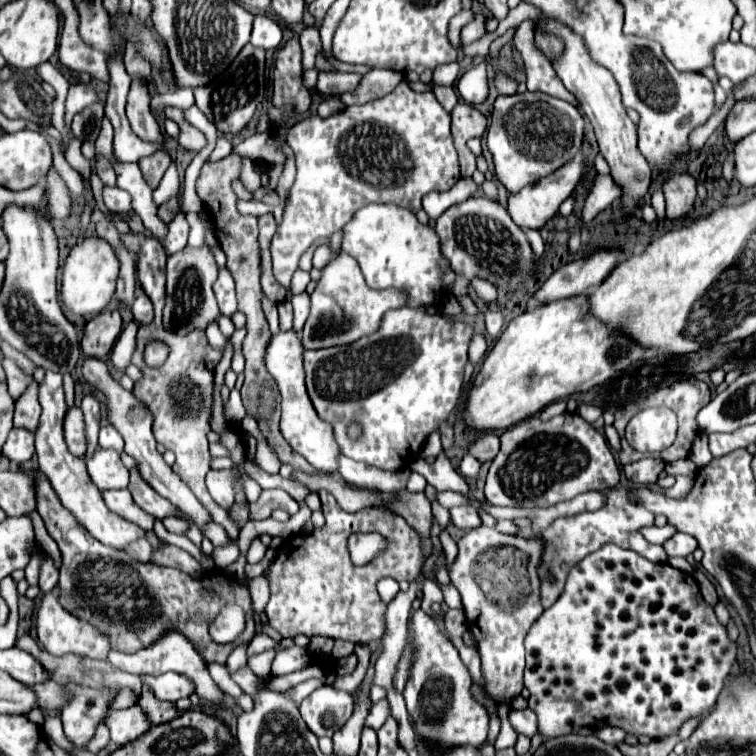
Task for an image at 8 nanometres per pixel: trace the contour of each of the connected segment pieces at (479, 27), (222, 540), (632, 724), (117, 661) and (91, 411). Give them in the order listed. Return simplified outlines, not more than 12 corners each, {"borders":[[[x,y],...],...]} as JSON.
{"borders":[[[476,16],[474,22],[460,32],[462,46],[480,40],[484,30],[484,18]],[[210,522],[204,528],[204,536],[214,546],[228,542],[224,528]],[[604,544],[524,640],[546,740],[676,734],[736,644],[692,574]],[[174,628],[136,654],[108,660],[130,674],[188,676],[200,700],[224,704],[222,688]],[[88,392],[82,400],[82,412],[88,434],[88,452],[98,448],[100,402]]]}

